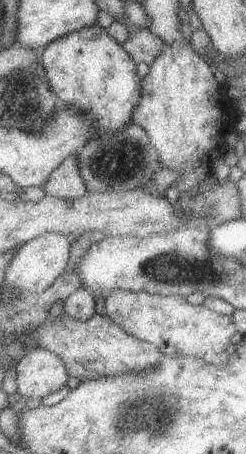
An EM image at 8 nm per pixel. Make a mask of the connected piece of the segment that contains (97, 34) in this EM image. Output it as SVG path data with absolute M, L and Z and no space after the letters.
M99 24L83 28L55 40L42 51L47 78L60 101L75 106L81 114L91 114L99 122L98 136L125 130L134 124L135 110L143 98L144 78L139 76L139 63L121 41Z

